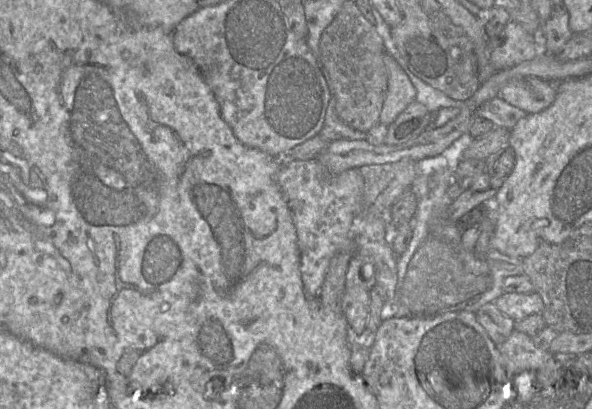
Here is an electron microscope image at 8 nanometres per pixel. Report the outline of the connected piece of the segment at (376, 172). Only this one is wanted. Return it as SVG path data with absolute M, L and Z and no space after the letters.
M402 159L361 166L359 170L364 179L363 197L366 203L380 210L389 210L397 198L411 188L417 176L416 163L412 159Z

